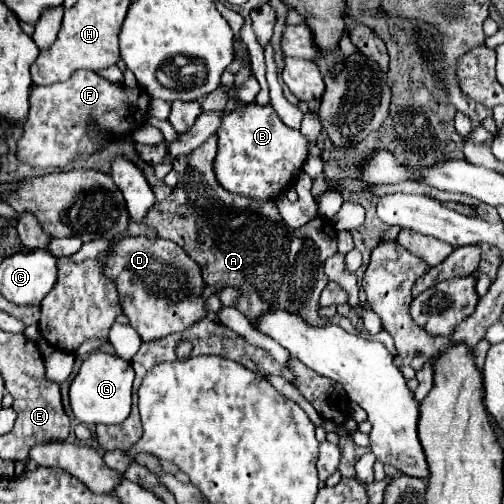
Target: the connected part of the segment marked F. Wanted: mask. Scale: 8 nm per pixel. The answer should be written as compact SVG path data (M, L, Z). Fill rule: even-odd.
M78 70L70 80L52 86L34 86L30 114L18 142L18 158L30 166L64 168L76 156L86 156L100 148L86 134L88 120L96 120L108 134L128 134L144 124L148 104L150 98L142 88L126 90L124 84L112 84L92 70Z

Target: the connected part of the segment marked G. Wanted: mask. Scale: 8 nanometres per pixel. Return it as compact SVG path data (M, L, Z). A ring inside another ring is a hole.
M92 352L80 366L70 386L70 406L82 424L120 424L128 418L132 406L132 364L120 356Z

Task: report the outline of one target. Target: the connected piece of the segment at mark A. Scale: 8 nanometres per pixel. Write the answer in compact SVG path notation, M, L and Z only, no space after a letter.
M216 136L208 138L200 148L196 148L196 152L192 152L192 154L188 154L188 156L178 156L178 158L172 162L174 170L178 170L178 186L174 188L174 192L172 192L166 200L162 200L160 204L154 204L154 206L150 208L150 212L148 212L148 216L146 216L146 222L158 232L160 238L168 238L168 240L176 242L180 248L184 248L184 252L202 268L204 284L208 284L208 286L222 284L222 286L232 286L232 288L236 288L236 290L240 292L240 298L238 298L238 302L236 302L234 306L236 306L246 318L256 320L260 314L272 310L272 308L284 308L284 310L288 310L288 312L296 312L296 314L304 316L310 324L322 324L322 326L324 326L324 324L330 322L341 326L347 332L360 334L360 331L351 324L348 318L338 313L330 320L320 318L320 314L318 314L318 310L320 310L318 298L320 298L320 292L322 292L322 290L326 288L326 284L328 284L328 276L324 274L324 262L326 262L326 258L330 258L330 256L336 254L336 230L334 230L334 228L328 228L328 222L322 220L322 218L318 218L318 216L316 216L314 220L310 220L308 224L300 226L300 228L290 228L290 226L284 222L284 218L280 216L280 212L278 212L278 208L276 208L276 204L274 204L272 200L252 200L252 198L248 198L248 196L238 196L238 194L232 194L232 192L224 190L224 188L220 186L220 182L216 180L216 174L214 174L214 168L212 168L214 158L216 158Z

